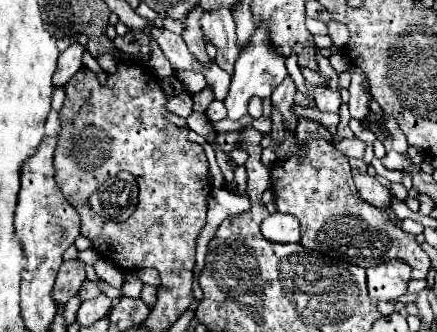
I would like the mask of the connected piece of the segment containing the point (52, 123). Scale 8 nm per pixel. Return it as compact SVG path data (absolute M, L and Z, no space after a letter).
M51 111L48 114L45 123L45 136L50 137L58 135L61 131L61 123L59 119L59 113L56 111Z

